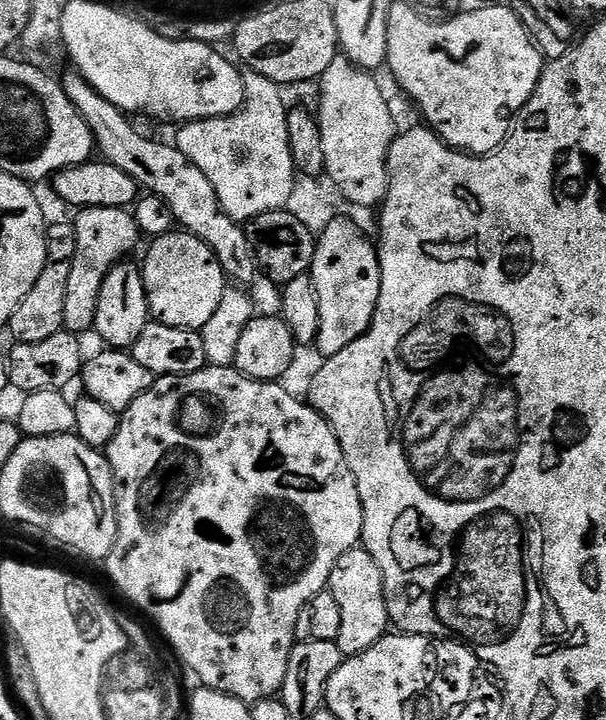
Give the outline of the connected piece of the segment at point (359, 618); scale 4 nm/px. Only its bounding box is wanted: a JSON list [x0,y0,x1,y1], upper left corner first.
[328,548,389,657]

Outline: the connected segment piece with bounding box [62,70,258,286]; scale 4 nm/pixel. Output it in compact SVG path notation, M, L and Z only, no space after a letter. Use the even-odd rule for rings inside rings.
M69 70L62 76L66 98L82 114L86 126L90 126L90 134L96 143L95 151L107 163L118 166L118 170L130 174L134 182L145 193L162 198L166 206L170 206L170 214L174 214L176 224L191 236L198 237L218 258L225 277L240 286L252 284L256 280L258 265L256 253L252 250L252 242L247 231L244 232L237 221L222 210L222 202L218 202L218 194L214 194L214 186L210 186L210 178L190 162L186 154L176 147L175 143L163 144L160 140L147 140L121 108L114 102L106 102L90 82L75 70ZM237 280L237 281L236 281Z

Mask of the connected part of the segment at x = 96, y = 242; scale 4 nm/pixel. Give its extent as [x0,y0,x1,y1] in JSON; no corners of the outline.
[62,208,142,334]

